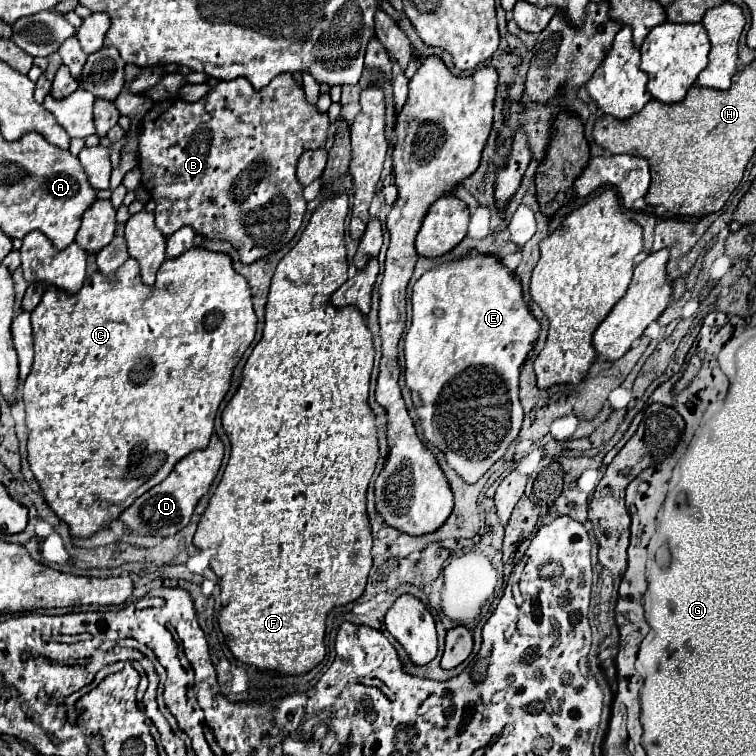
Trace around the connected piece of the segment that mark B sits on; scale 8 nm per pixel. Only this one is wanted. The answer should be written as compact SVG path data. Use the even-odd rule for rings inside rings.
M280 74L276 76L266 88L262 88L260 92L256 92L252 88L252 84L248 84L248 80L244 80L242 76L230 82L220 82L218 86L214 86L204 98L196 102L184 102L180 98L172 98L172 100L164 100L154 104L154 108L142 118L142 132L140 132L140 170L142 170L142 186L150 192L152 200L156 202L156 226L160 228L160 232L164 236L174 234L180 226L190 226L194 228L196 234L202 234L206 238L216 238L216 240L226 240L230 242L238 254L240 254L240 262L242 264L252 264L260 258L266 258L270 254L274 254L276 250L284 248L300 230L304 214L306 214L306 200L302 198L302 190L304 186L300 186L298 178L296 178L296 164L298 158L306 152L306 150L316 150L322 148L326 138L328 138L328 114L320 114L316 110L316 106L308 104L302 92L302 86L296 84L296 80L292 78L292 74Z

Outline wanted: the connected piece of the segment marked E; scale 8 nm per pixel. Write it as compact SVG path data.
M482 254L466 256L422 274L412 288L412 306L412 326L404 346L406 386L412 392L424 438L444 452L446 462L464 482L476 482L504 456L522 428L518 378L542 326L522 298L520 280L498 258Z

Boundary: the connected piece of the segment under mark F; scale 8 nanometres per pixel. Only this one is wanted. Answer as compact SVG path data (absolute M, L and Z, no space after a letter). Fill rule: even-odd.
M346 194L334 196L320 204L320 208L312 214L306 230L302 232L300 242L280 260L268 294L266 304L266 324L264 324L264 336L254 346L246 366L244 366L244 380L226 406L222 414L224 430L232 444L232 454L228 460L228 466L224 470L222 482L218 484L208 510L204 512L198 530L194 534L194 546L198 550L216 550L216 556L210 560L210 568L220 580L220 616L218 626L226 638L226 646L230 648L232 656L240 662L246 662L250 666L256 666L260 672L270 670L276 674L286 676L302 676L310 672L314 666L318 666L326 654L324 648L324 632L326 632L326 618L334 606L342 606L348 602L354 602L362 596L368 580L368 572L372 568L372 532L366 516L366 488L374 474L374 466L378 460L378 436L376 436L376 416L372 414L368 406L368 384L370 384L370 372L374 364L374 346L372 346L372 334L364 320L364 334L332 334L342 330L342 312L336 310L330 304L330 296L348 280L348 262L346 262L346 248L344 248L344 220L348 216L348 198ZM352 552L358 552L356 558L352 558Z

